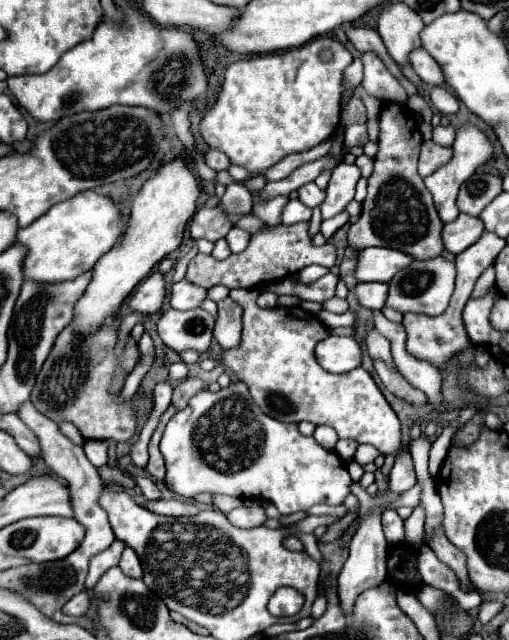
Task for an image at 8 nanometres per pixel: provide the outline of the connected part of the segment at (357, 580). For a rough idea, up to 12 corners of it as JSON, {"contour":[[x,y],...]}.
{"contour":[[357,482],[359,526],[337,578],[339,606],[387,578],[381,514],[401,494],[371,498]]}

